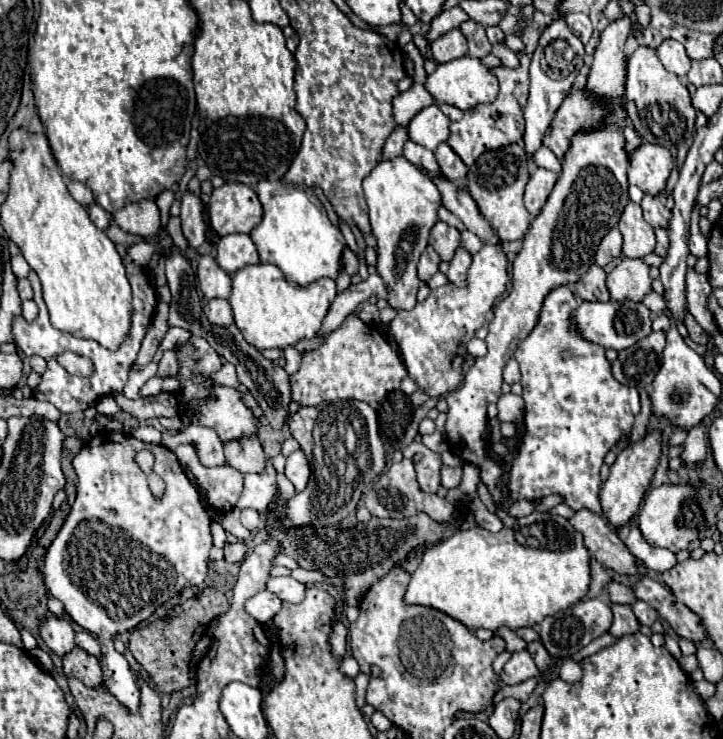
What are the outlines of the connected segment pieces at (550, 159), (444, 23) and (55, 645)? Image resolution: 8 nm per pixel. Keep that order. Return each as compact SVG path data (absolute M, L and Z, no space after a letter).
M541 145L539 151L535 151L535 155L533 155L531 159L533 159L533 163L535 163L537 167L543 167L543 169L549 169L549 171L555 171L555 173L561 171L559 159L557 159L557 157L551 153L551 149L545 147L545 145Z
M453 7L453 9L449 9L449 11L443 11L439 17L433 19L431 29L429 29L429 33L427 33L427 39L433 41L433 39L437 39L439 35L443 35L443 33L459 27L459 25L465 23L465 21L467 21L467 13L465 13L461 7Z
M51 617L41 625L41 637L45 645L59 657L67 655L75 647L75 631L69 621Z

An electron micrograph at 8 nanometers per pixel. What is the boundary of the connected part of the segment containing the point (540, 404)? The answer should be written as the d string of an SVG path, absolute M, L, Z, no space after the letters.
M567 285L553 289L541 309L539 323L531 331L527 339L523 339L515 351L515 359L521 367L521 385L525 399L525 417L523 417L523 437L519 445L519 453L511 463L509 471L509 499L511 501L537 501L545 495L561 495L565 505L571 509L589 509L603 517L599 503L599 469L607 451L619 443L623 433L631 431L635 415L641 411L639 407L639 391L635 387L621 385L611 375L611 363L605 357L605 349L585 341L577 333L569 329L569 315L575 311L577 299Z

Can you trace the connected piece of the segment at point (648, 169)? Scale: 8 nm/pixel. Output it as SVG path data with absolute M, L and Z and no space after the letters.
M643 143L629 161L629 183L637 185L643 193L655 197L661 195L667 179L675 167L671 151L653 143Z

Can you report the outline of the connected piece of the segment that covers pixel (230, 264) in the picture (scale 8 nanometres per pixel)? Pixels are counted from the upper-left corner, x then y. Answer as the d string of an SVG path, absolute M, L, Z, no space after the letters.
M225 235L217 245L217 263L229 275L237 273L247 265L259 263L255 243L249 235Z

